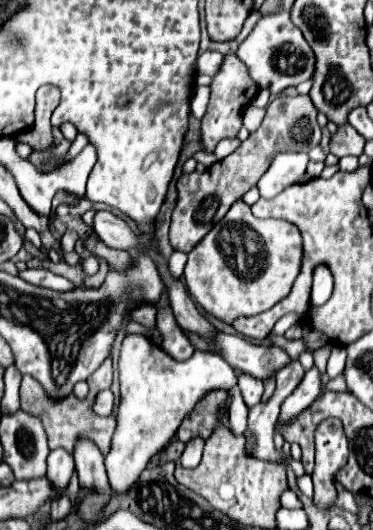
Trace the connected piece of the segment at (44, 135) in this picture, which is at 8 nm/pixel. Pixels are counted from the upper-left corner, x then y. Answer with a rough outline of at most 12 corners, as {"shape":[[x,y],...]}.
{"shape":[[38,90],[36,122],[32,130],[16,136],[34,150],[52,144],[50,92]]}

